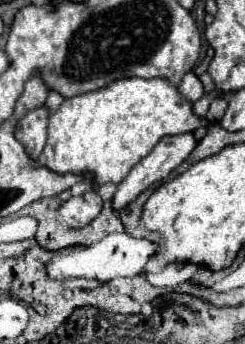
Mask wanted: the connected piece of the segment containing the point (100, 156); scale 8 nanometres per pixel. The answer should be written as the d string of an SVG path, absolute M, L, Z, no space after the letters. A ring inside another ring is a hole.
M122 78L110 82L106 88L80 94L74 98L68 98L62 102L62 106L50 114L48 122L48 142L44 146L42 154L42 164L56 172L56 174L84 174L90 172L94 176L92 184L102 186L102 184L120 184L128 172L132 170L134 164L138 164L164 136L174 136L174 134L184 134L184 132L194 132L200 126L206 126L208 122L198 118L192 112L190 102L182 100L178 90L170 86L162 78Z

